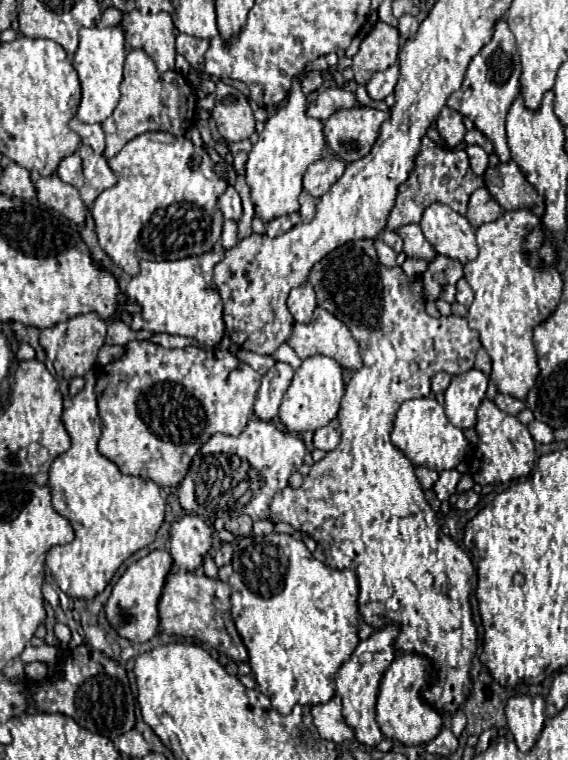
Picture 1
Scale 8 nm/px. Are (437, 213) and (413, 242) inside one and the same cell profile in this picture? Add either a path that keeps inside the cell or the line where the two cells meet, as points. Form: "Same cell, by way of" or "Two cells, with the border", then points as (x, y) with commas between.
Two cells, with the border (419, 224), (423, 237), (426, 237), (426, 240), (434, 247), (437, 255)

